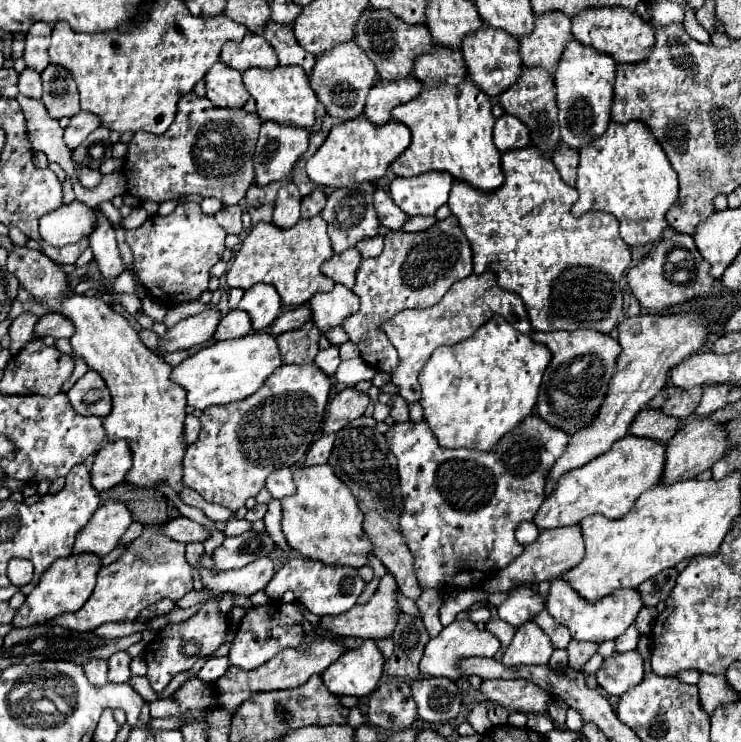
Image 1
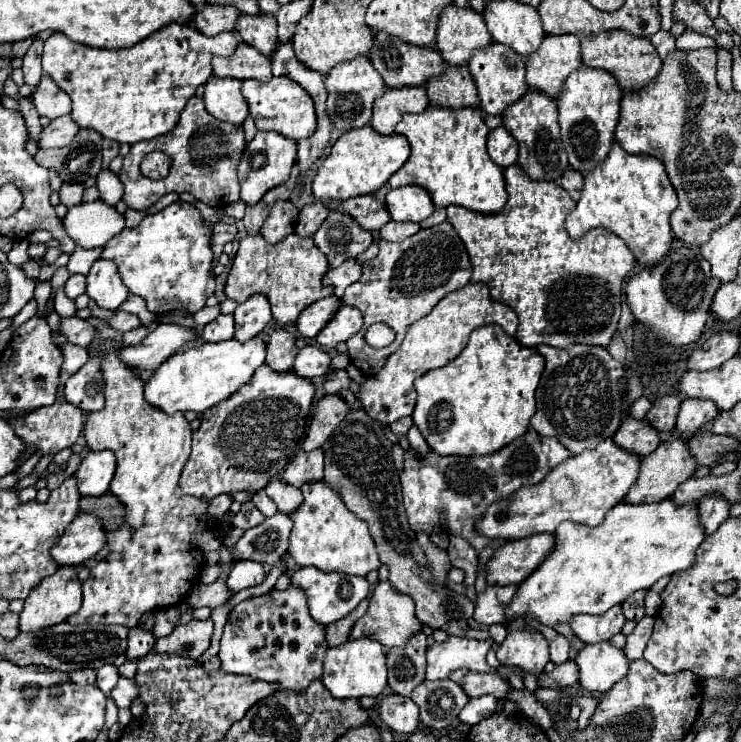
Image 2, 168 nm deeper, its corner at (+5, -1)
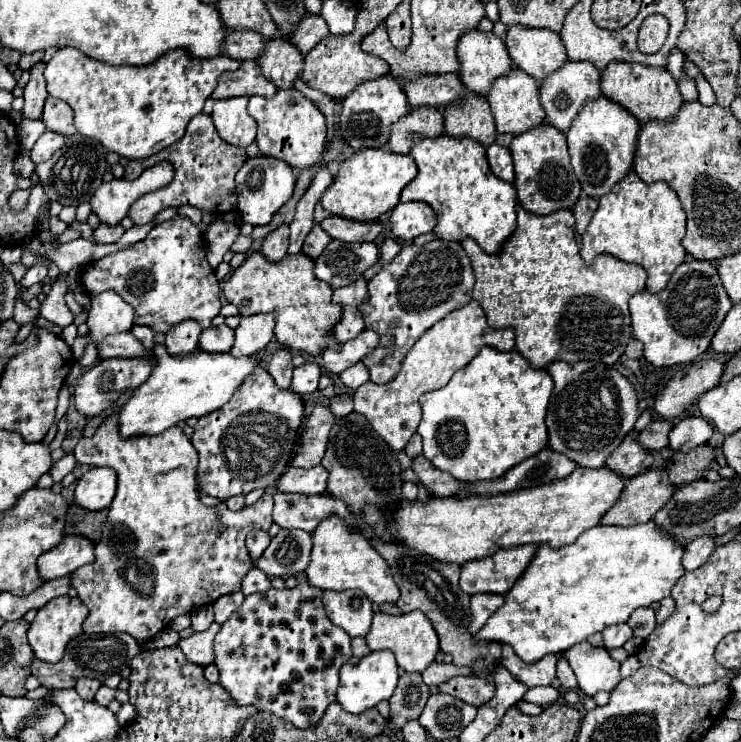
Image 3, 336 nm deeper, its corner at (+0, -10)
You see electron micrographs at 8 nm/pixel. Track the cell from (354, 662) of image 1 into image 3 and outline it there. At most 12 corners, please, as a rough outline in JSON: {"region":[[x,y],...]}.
{"region":[[388,650],[352,656],[338,702],[350,714],[394,694],[398,664]]}

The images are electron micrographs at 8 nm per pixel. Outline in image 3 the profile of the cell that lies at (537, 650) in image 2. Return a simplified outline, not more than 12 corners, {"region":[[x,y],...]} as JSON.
{"region":[[506,644],[502,666],[528,688],[550,686],[558,656],[520,662]]}

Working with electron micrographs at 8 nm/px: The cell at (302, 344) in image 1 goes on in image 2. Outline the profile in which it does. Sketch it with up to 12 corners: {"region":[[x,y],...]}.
{"region":[[275,329],[267,343],[267,365],[289,371],[299,349],[295,337]]}

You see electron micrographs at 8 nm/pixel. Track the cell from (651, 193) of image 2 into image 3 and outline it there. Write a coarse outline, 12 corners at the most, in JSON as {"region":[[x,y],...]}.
{"region":[[632,170],[582,234],[648,272],[660,292],[686,260],[686,212],[666,182]]}

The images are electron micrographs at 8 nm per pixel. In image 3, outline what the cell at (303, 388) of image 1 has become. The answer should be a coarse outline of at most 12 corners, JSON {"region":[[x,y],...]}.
{"region":[[258,366],[198,418],[200,490],[276,486],[304,404]]}

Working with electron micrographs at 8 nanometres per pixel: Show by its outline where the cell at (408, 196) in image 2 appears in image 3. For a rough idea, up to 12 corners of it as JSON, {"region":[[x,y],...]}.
{"region":[[400,202],[390,230],[400,242],[432,232],[436,214],[424,202]]}

